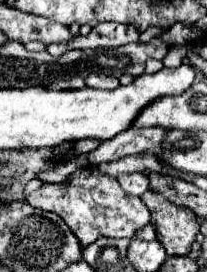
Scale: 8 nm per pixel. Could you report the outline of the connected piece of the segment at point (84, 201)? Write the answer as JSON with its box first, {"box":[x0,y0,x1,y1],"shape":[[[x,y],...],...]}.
{"box":[27,167,149,247],"shape":[[[83,167],[69,175],[67,183],[43,183],[33,191],[27,203],[35,209],[57,213],[79,239],[81,247],[91,245],[101,237],[127,237],[131,239],[139,229],[149,223],[149,209],[141,197],[127,195],[115,177],[101,173],[97,167]]]}

